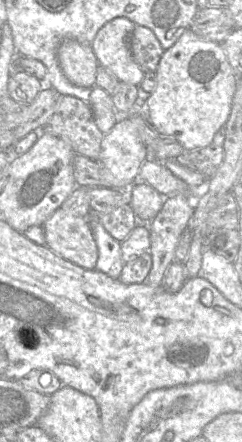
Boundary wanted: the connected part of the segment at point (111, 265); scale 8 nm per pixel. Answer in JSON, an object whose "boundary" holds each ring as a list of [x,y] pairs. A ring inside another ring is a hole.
{"boundary":[[[97,214],[88,217],[89,226],[92,230],[97,248],[98,259],[95,266],[96,271],[105,273],[112,279],[119,279],[124,262],[122,260],[121,243],[116,241],[102,226]]]}

